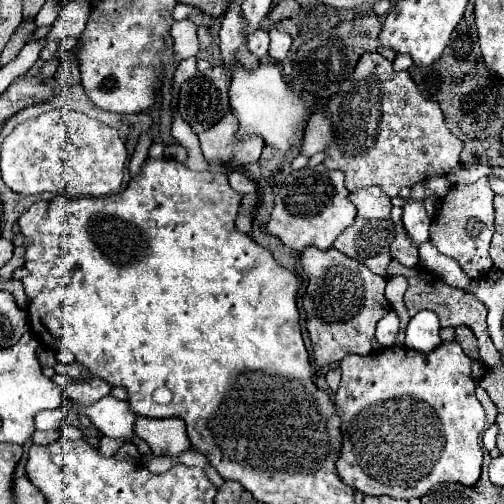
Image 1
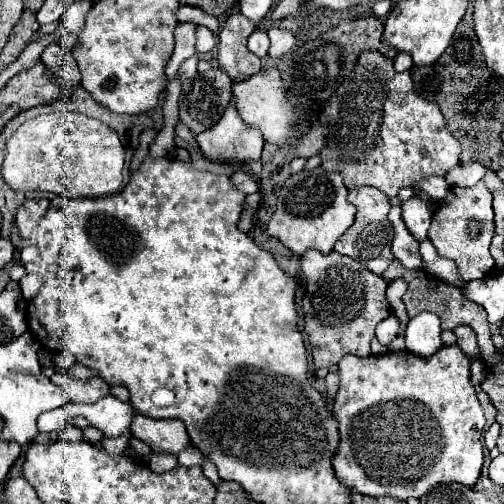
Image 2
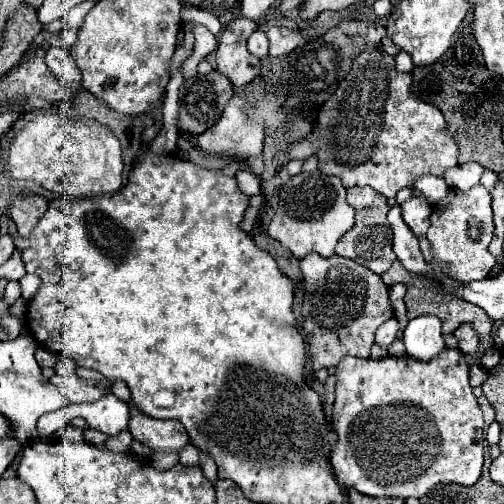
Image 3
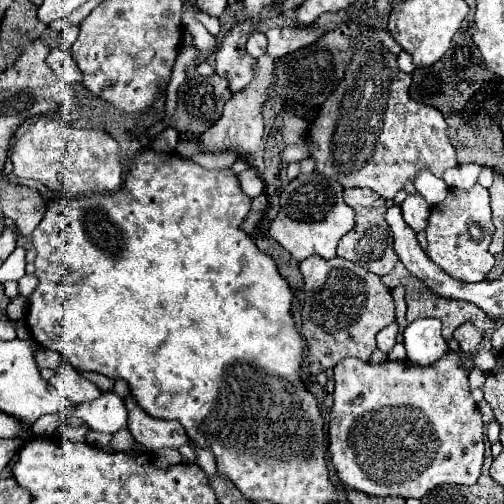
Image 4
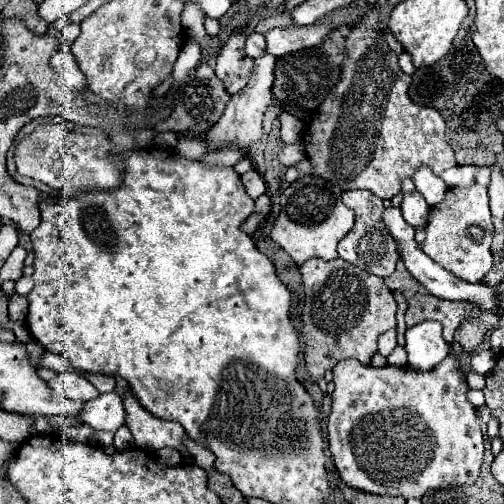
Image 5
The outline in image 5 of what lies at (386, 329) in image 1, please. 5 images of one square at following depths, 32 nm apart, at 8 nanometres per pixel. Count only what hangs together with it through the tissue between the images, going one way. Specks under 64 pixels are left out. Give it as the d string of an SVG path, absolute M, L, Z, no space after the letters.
M390 328L388 332L384 332L384 334L378 338L378 352L380 352L382 356L388 356L394 348L396 348L396 328Z

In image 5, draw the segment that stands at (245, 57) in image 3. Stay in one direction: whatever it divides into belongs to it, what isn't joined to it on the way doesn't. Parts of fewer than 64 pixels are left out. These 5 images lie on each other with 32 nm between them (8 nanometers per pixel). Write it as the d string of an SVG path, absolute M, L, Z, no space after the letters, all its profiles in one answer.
M248 26L234 30L226 38L226 42L220 48L218 58L216 58L216 68L214 68L216 76L220 76L220 80L224 80L230 94L240 92L250 80L254 60L250 56L246 56L246 52L244 52L248 32L250 32Z

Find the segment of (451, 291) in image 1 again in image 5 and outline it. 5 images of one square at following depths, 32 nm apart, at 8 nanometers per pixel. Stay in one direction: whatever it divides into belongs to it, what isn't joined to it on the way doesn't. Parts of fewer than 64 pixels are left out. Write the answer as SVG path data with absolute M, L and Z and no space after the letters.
M398 260L396 270L384 278L384 284L390 290L402 290L408 310L406 310L406 324L414 324L420 320L438 320L444 326L444 340L450 344L454 330L468 318L476 318L482 312L474 308L470 302L450 302L432 296Z

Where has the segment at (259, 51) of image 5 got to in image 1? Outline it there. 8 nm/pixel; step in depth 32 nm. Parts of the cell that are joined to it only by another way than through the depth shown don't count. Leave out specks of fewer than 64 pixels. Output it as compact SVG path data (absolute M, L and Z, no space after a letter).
M258 30L248 38L248 50L256 58L264 58L268 54L268 44L270 44L270 36L266 30Z

